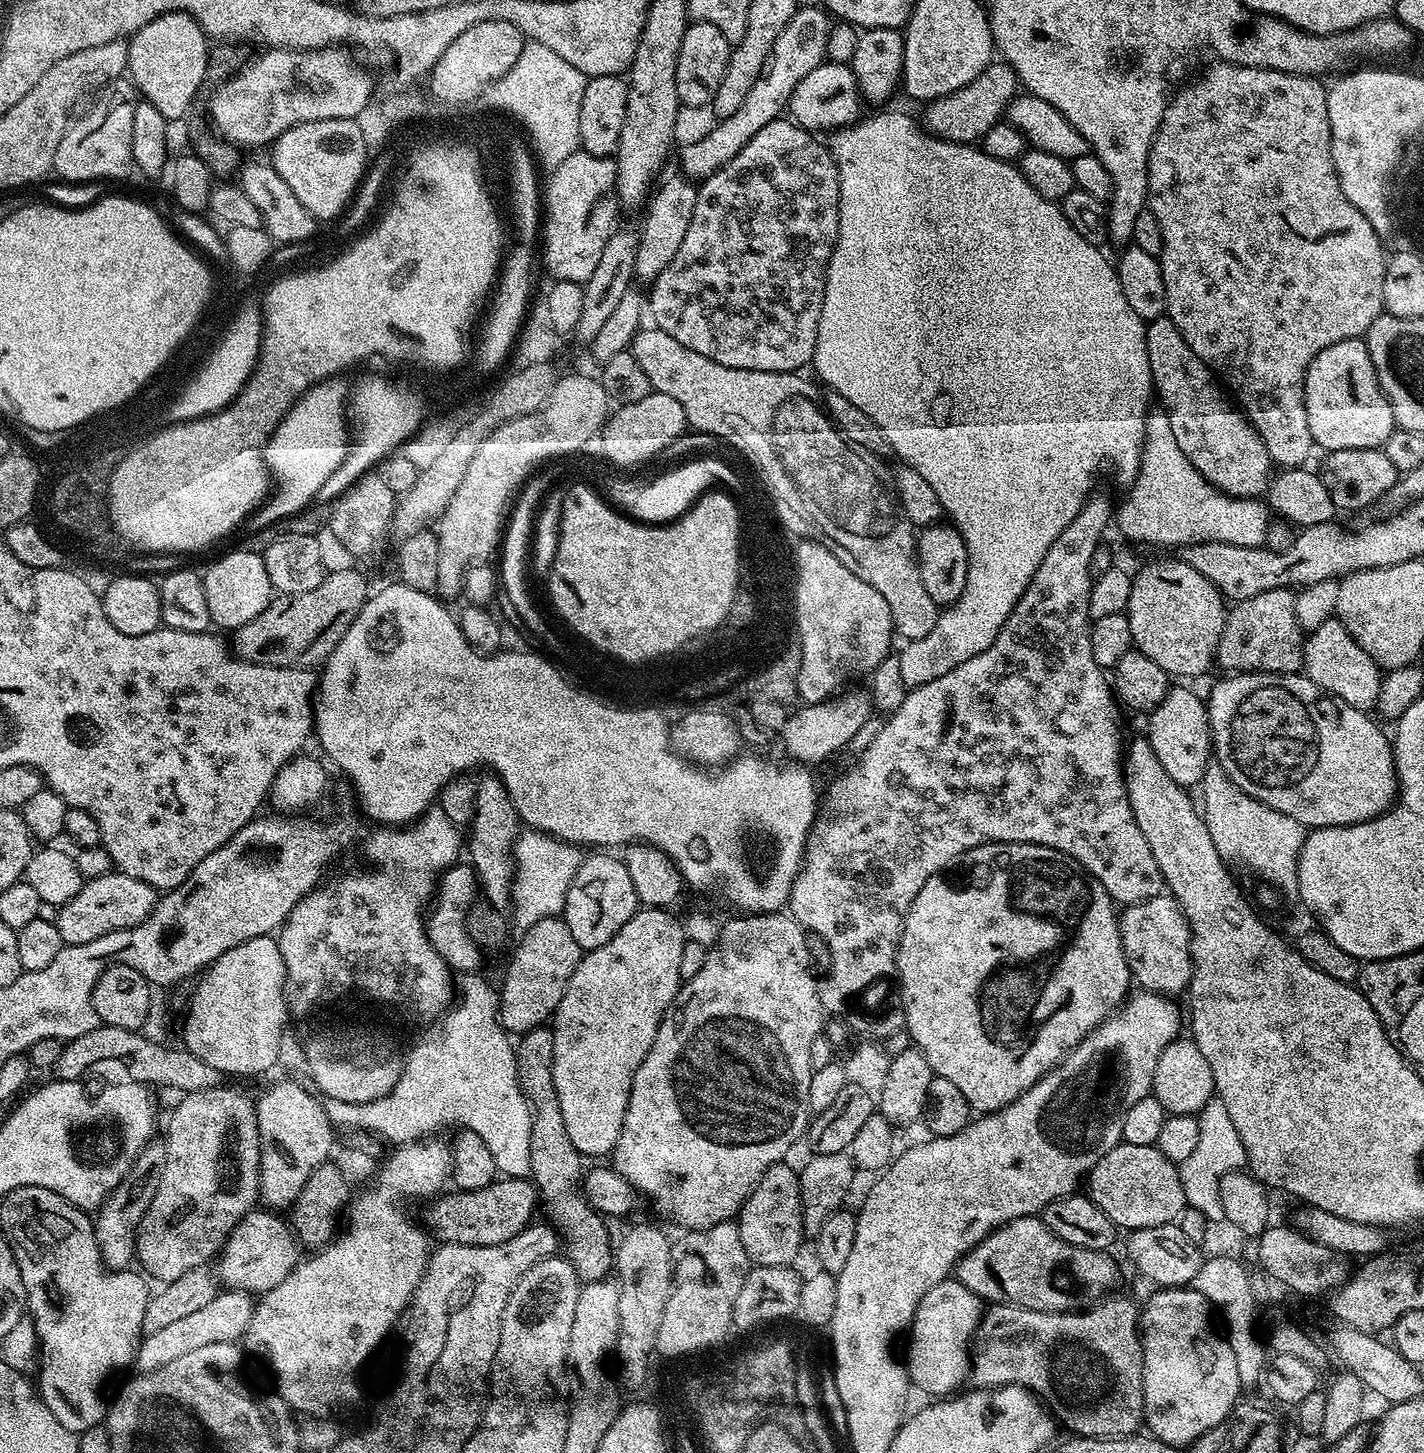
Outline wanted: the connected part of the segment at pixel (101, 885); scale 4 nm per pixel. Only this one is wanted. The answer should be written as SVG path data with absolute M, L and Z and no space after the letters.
M111 870L104 877L85 879L82 890L78 890L70 902L59 905L57 912L60 913L54 916L54 923L65 944L94 942L94 938L102 938L102 934L138 926L156 909L157 899L157 889L146 882L130 878L124 872Z

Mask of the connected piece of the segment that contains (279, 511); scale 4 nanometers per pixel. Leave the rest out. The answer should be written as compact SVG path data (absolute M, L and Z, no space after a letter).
M345 375L331 376L316 384L310 391L306 391L299 400L292 405L291 410L284 416L264 446L264 463L268 468L272 481L272 491L269 500L262 504L246 522L246 528L256 532L262 530L278 520L292 516L304 509L310 502L314 502L320 488L324 486L328 477L334 474L350 451L350 432L348 429L348 379Z

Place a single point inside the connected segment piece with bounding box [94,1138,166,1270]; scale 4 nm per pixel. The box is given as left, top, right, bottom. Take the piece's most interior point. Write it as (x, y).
(117, 1222)

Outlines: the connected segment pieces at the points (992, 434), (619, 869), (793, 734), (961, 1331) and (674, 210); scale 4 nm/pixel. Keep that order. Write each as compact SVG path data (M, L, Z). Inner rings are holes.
M880 112L877 116L870 117L868 124L864 123L857 122L847 128L835 129L829 135L832 137L826 140L826 147L832 153L834 162L838 166L840 221L838 222L838 238L828 263L822 314L818 322L818 342L816 343L816 352L812 355L812 364L814 369L816 368L817 374L829 384L827 387L831 391L842 394L842 398L854 402L854 406L858 406L858 410L866 410L866 414L870 414L870 418L874 418L874 422L878 422L878 426L882 426L882 434L886 434L893 453L897 457L900 455L904 459L901 461L907 467L918 470L918 474L922 474L922 478L926 478L926 482L930 482L934 494L938 494L938 502L942 502L947 519L963 534L964 540L968 543L970 563L966 578L966 590L962 590L962 598L958 598L958 602L947 605L937 615L934 630L930 630L930 634L926 634L926 638L909 640L903 645L904 649L899 649L902 682L905 689L911 690L926 682L934 682L934 678L942 678L942 674L950 674L950 670L954 670L954 666L962 666L962 662L982 654L982 650L986 650L986 646L990 646L990 642L994 642L994 638L998 638L998 630L1002 630L1006 618L1010 618L1010 610L1014 610L1018 598L1022 598L1034 570L1038 570L1038 566L1042 566L1042 558L1046 558L1046 550L1050 550L1054 538L1058 538L1058 534L1062 534L1062 530L1066 530L1066 526L1070 526L1070 522L1074 522L1078 510L1082 510L1085 500L1089 499L1090 493L1093 491L1091 488L1092 483L1096 480L1096 475L1103 468L1109 468L1116 475L1117 482L1124 484L1124 486L1131 486L1135 482L1136 476L1139 474L1140 455L1143 454L1146 420L1154 404L1154 385L1150 370L1150 354L1146 354L1146 322L1138 314L1134 314L1130 302L1126 302L1126 294L1122 294L1122 282L1118 278L1113 261L1108 261L1100 253L1101 249L1097 245L1086 242L1086 238L1082 238L1082 234L1078 234L1078 230L1074 230L1074 226L1070 226L1070 222L1066 222L1063 207L1055 200L1042 198L1042 194L1038 194L1038 190L1034 190L1034 186L1020 173L1019 167L1015 163L990 158L990 154L986 154L983 147L976 144L959 144L953 140L943 140L940 136L933 136L917 121L916 125L904 112Z
M604 850L592 855L596 856L585 855L581 859L574 882L570 882L562 913L570 934L574 934L574 942L578 942L581 950L606 946L606 942L610 942L610 938L614 938L614 934L618 934L618 930L622 930L641 907L634 882L630 879L630 870L626 870L623 859Z
M844 690L839 694L817 704L804 704L797 707L795 711L789 715L787 722L782 726L782 741L788 747L788 752L793 761L799 762L804 766L816 766L819 760L824 760L827 756L844 748L864 727L868 724L868 719L874 713L874 705L872 697L867 691L864 692L848 692L852 690Z
M949 1278L938 1282L922 1298L918 1306L916 1315L913 1316L910 1325L912 1337L908 1340L908 1360L906 1367L908 1370L908 1379L913 1385L916 1384L924 1392L929 1392L929 1397L944 1398L949 1394L955 1393L960 1383L967 1381L970 1376L970 1345L973 1343L976 1328L980 1324L982 1315L982 1301L962 1282L955 1278Z
M677 174L668 179L661 187L655 189L647 205L647 216L644 226L639 229L639 246L635 254L635 277L651 282L669 265L677 254L678 248L686 238L687 227L693 218L694 205L697 202L699 189L697 185L687 177Z

